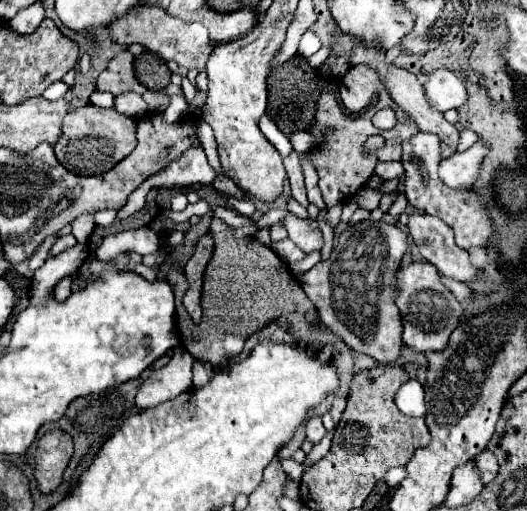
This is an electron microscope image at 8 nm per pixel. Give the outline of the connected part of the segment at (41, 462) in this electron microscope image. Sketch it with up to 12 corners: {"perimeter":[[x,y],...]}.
{"perimeter":[[66,431],[42,435],[34,477],[44,495],[60,487],[74,443]]}

